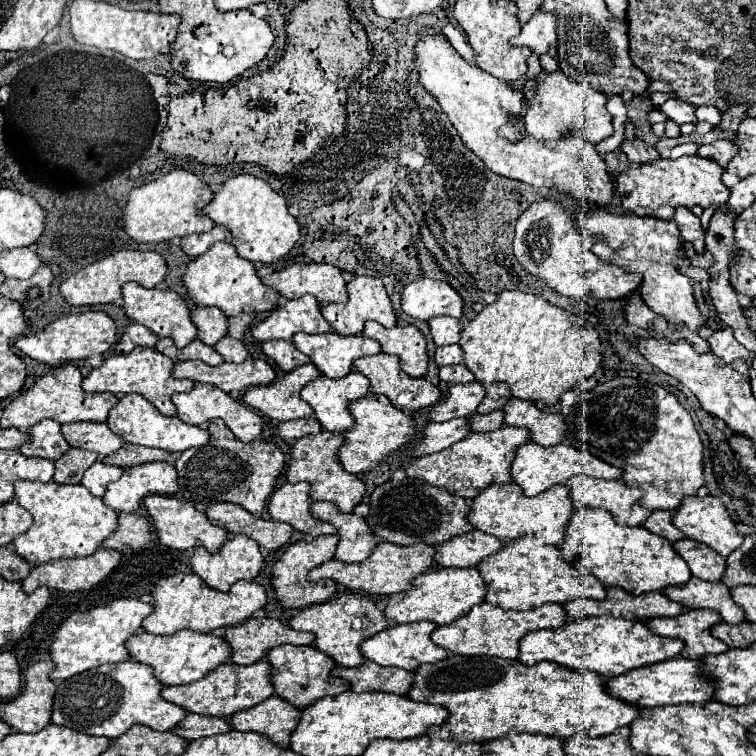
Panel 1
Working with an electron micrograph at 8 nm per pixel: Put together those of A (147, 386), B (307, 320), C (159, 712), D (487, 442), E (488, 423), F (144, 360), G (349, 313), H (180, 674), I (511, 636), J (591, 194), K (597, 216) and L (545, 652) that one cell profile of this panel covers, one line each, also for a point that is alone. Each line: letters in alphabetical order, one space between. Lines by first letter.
A F
B
C
D
E
G
H
I
J
K
L

